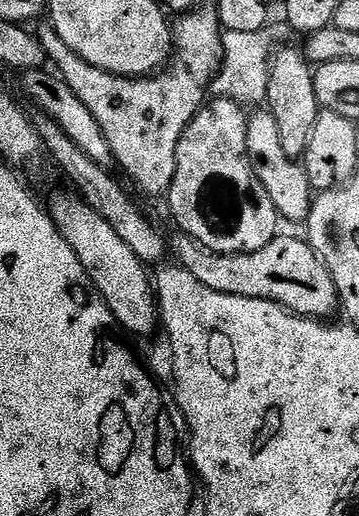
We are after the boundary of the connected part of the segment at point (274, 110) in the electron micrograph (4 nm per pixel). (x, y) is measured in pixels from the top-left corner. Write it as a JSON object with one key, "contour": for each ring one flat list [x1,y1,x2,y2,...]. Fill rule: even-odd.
{"contour":[[287,44,272,54,265,106,271,111,273,120,277,120,277,132,281,132,281,140,288,158,302,159,305,148,309,148,309,136,313,136,313,128,317,124,317,116,321,109,317,100,315,71,302,49,294,50,291,44]]}

